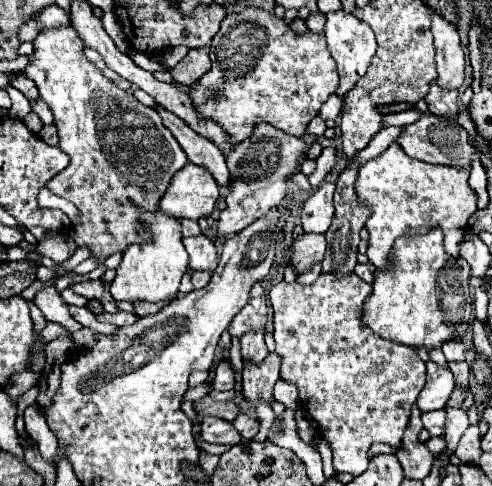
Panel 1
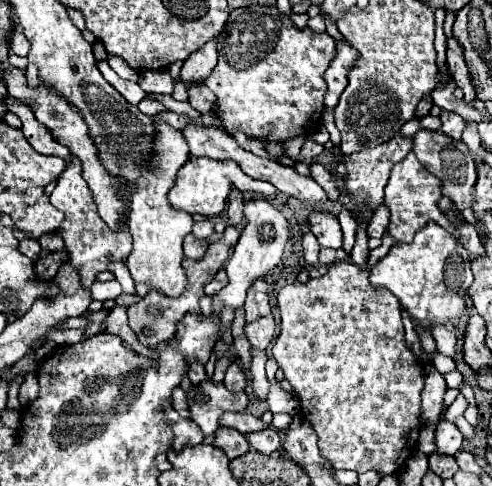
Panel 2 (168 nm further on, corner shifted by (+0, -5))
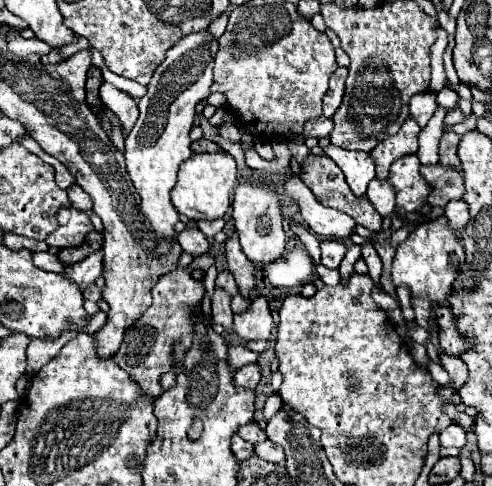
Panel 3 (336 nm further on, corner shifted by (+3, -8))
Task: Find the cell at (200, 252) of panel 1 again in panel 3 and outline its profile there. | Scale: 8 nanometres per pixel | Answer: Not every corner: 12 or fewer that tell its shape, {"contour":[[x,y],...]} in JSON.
{"contour":[[194,220],[178,234],[182,250],[192,256],[208,252],[208,240]]}

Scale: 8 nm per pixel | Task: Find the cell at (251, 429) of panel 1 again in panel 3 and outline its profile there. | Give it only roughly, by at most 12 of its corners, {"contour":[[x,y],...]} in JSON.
{"contour":[[270,440],[256,444],[256,456],[284,464],[284,448]]}

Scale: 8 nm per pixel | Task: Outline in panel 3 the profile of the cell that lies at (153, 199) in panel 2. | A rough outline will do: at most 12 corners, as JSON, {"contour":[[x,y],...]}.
{"contour":[[182,36],[156,68],[126,136],[142,212],[170,250],[176,172],[218,38]]}

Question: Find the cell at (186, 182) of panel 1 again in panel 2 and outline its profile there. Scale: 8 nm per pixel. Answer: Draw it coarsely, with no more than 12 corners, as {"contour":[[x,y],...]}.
{"contour":[[189,159],[169,191],[173,209],[219,215],[231,187],[275,195],[233,161]]}

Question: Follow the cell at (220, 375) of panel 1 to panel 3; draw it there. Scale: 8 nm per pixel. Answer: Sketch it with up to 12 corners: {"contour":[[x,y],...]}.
{"contour":[[248,364],[236,370],[236,386],[254,390],[260,382],[260,366]]}

